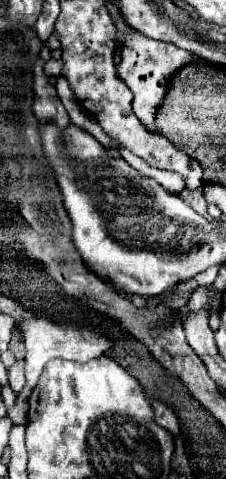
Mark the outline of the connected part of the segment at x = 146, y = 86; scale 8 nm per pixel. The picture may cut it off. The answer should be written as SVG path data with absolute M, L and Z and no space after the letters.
M131 31L129 35L125 35L123 45L121 45L121 55L123 61L117 67L117 73L121 75L121 79L125 79L127 87L133 91L133 111L139 115L141 123L145 123L147 127L155 127L155 111L161 105L161 101L165 99L165 87L169 77L185 63L195 61L197 57L191 55L185 49L173 47L171 43L163 43L163 41L155 41L145 37L143 33Z

